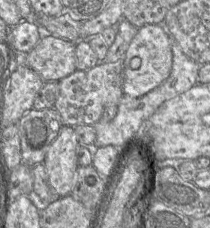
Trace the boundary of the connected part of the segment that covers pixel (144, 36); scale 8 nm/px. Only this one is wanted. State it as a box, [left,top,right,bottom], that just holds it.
[123,24,172,98]

